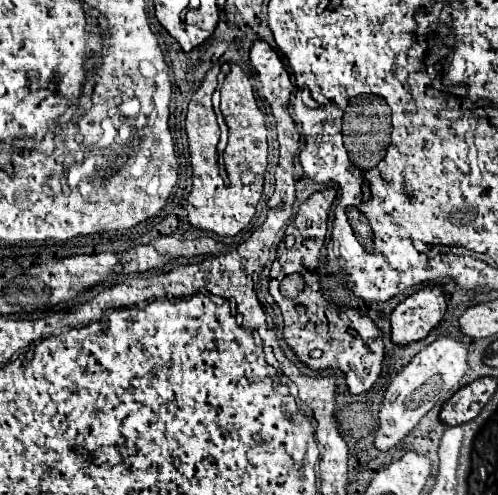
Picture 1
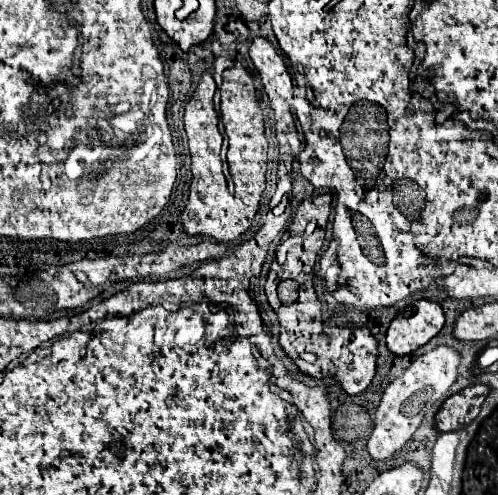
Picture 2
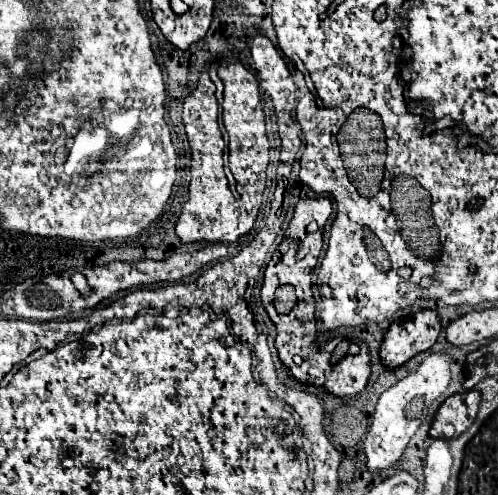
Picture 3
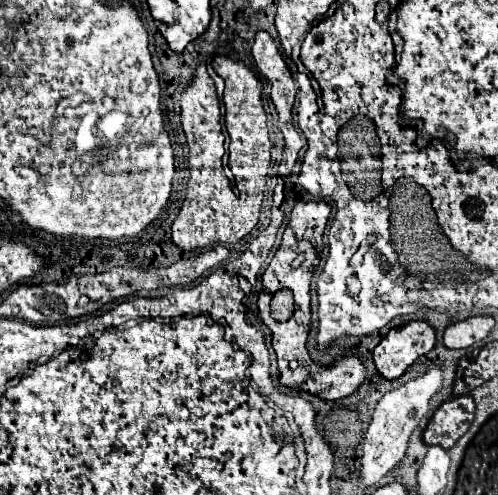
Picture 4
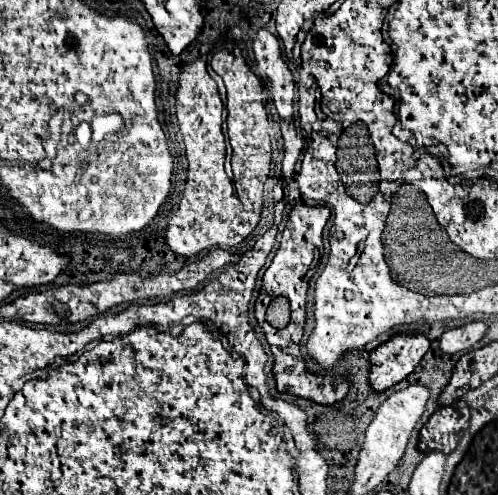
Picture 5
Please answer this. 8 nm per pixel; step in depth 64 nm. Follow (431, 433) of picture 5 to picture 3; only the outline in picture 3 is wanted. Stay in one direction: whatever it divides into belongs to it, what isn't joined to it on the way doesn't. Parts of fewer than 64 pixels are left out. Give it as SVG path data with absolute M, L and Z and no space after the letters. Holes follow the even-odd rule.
M460 392L444 400L444 404L438 408L434 422L430 426L430 438L444 438L444 440L454 440L462 432L466 432L476 414L478 414L478 404L480 404L480 392Z

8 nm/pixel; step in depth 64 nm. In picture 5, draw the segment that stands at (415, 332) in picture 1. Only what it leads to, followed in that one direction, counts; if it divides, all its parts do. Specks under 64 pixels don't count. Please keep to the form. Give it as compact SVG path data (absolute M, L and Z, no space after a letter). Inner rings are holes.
M402 334L394 336L386 344L378 346L370 352L370 374L368 382L374 392L384 392L390 386L404 380L408 374L414 372L426 350L430 348L430 342L422 334Z

